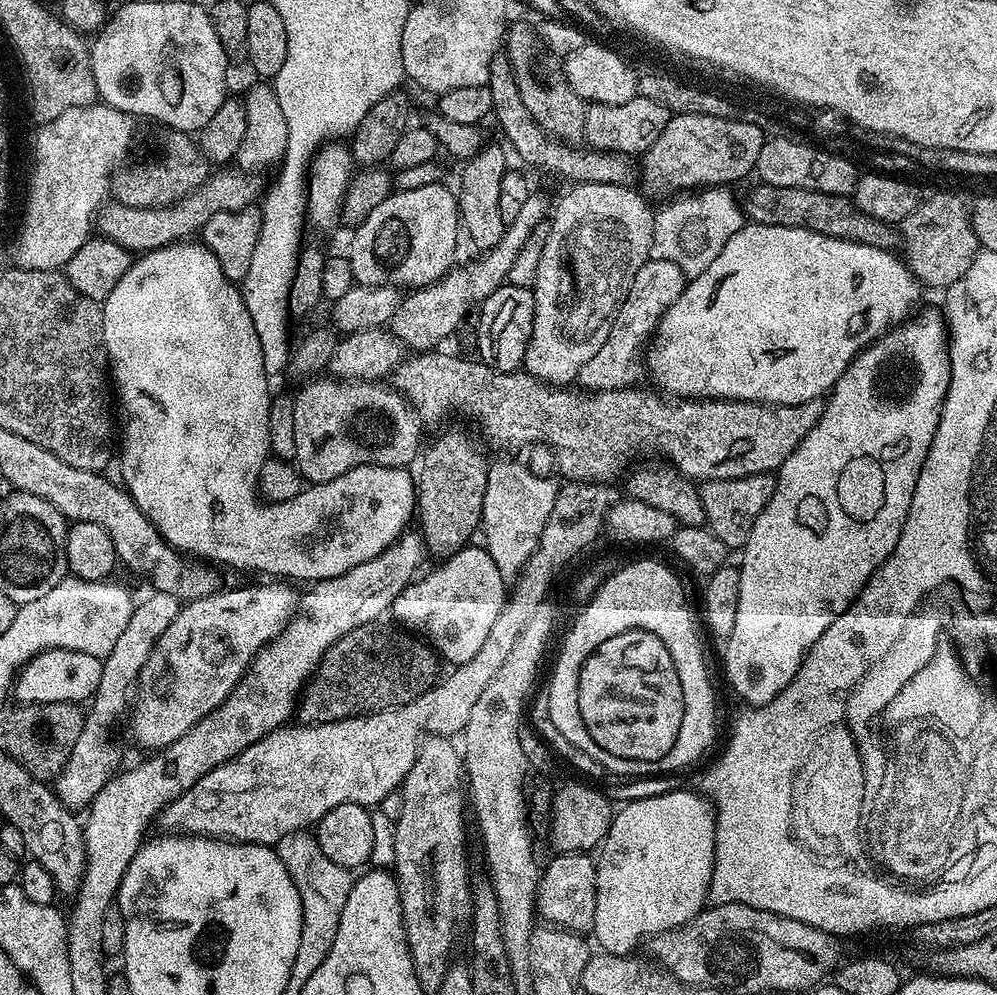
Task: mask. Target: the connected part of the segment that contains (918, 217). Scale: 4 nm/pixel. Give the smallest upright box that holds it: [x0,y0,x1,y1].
[898,192,981,290]

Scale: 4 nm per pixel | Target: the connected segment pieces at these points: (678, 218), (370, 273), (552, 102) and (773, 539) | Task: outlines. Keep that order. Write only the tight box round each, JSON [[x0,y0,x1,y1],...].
[[651,186,746,278],[346,182,462,290],[506,24,586,141],[723,311,950,706]]

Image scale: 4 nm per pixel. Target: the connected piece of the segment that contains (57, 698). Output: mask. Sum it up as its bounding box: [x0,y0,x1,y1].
[14,648,103,704]

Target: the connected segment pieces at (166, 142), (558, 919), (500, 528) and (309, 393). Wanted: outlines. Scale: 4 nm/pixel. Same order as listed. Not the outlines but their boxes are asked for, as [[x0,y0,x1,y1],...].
[[110,130,210,208],[536,852,596,934],[480,458,558,582],[294,378,422,485]]

